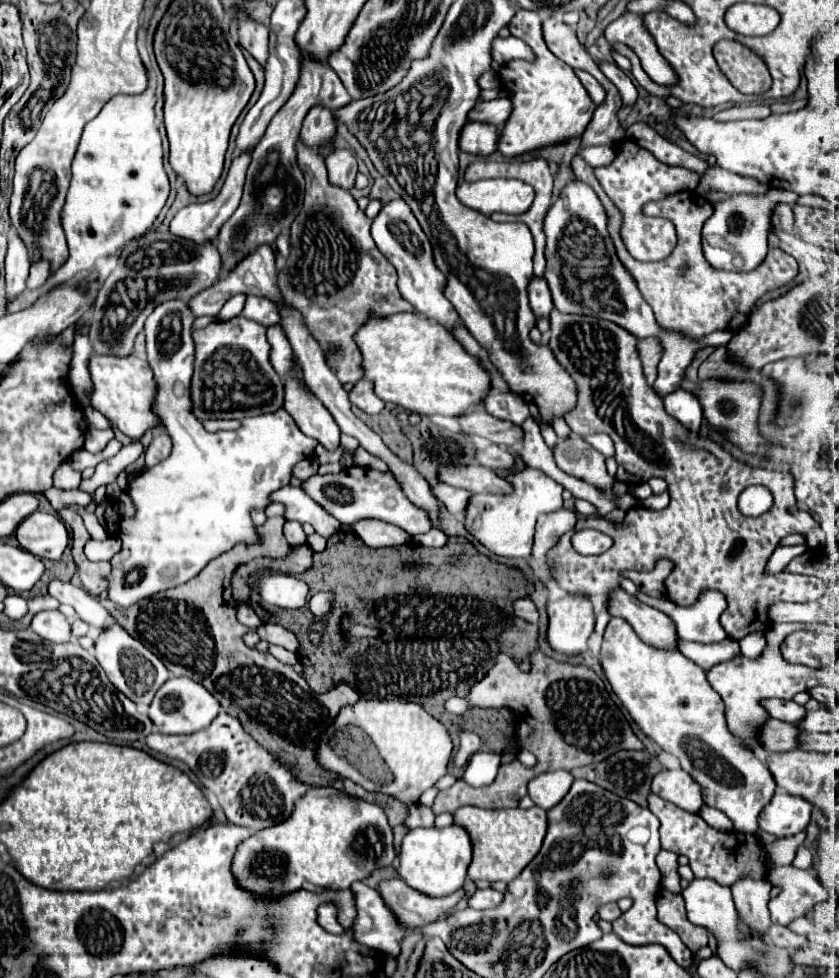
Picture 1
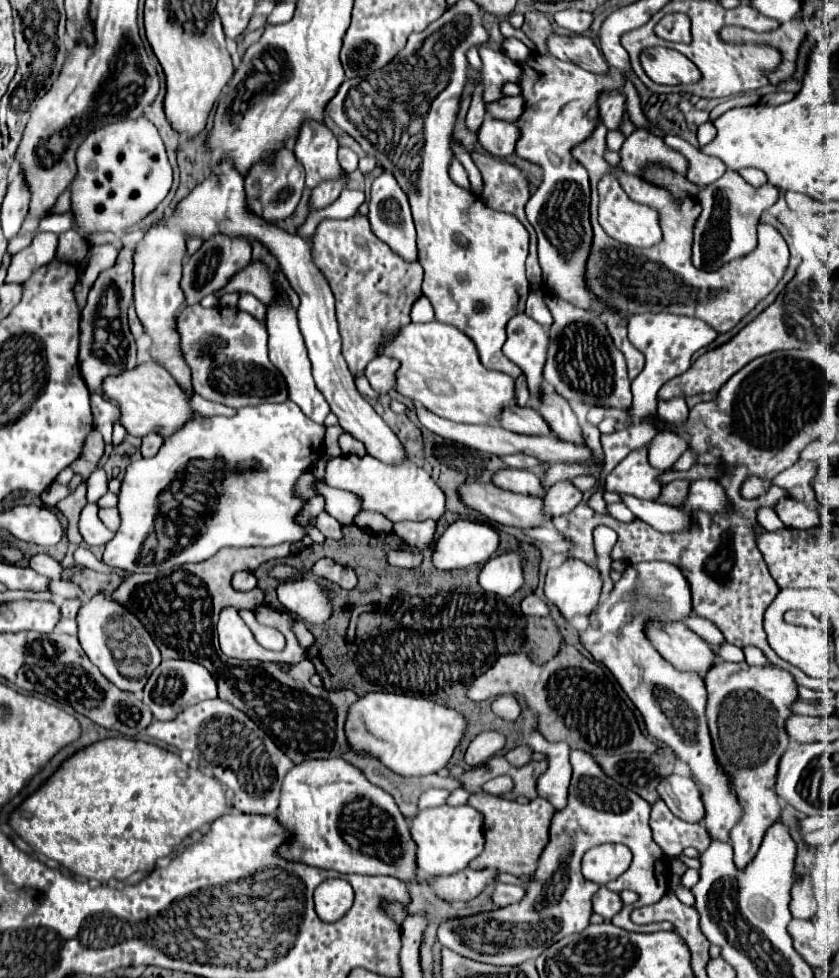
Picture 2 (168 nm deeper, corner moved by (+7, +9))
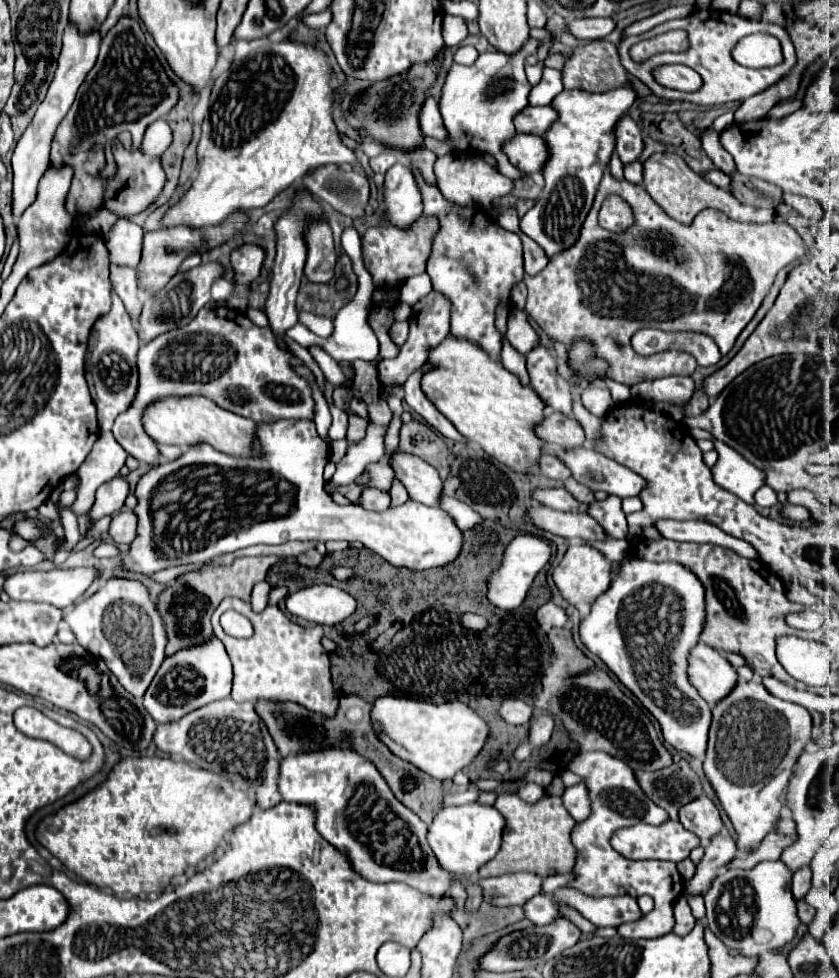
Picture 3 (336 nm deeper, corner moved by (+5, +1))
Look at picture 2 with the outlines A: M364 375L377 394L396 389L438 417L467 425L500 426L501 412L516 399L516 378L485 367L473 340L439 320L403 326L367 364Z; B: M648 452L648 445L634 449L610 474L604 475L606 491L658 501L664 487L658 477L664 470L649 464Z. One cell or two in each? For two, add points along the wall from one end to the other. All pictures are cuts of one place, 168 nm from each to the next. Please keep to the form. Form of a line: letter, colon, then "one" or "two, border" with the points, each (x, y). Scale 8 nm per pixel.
A: two, border (380, 354), (392, 356), (399, 362), (395, 374), (396, 388)
B: one

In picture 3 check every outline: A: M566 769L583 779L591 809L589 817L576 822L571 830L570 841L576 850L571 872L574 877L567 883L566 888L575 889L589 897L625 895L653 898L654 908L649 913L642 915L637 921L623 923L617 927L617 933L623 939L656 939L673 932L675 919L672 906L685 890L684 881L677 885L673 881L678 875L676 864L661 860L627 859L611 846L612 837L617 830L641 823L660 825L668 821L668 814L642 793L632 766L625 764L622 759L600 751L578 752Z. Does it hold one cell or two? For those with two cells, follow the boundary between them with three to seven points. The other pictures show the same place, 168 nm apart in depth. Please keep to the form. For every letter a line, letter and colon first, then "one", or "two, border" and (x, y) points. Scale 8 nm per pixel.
A: one

